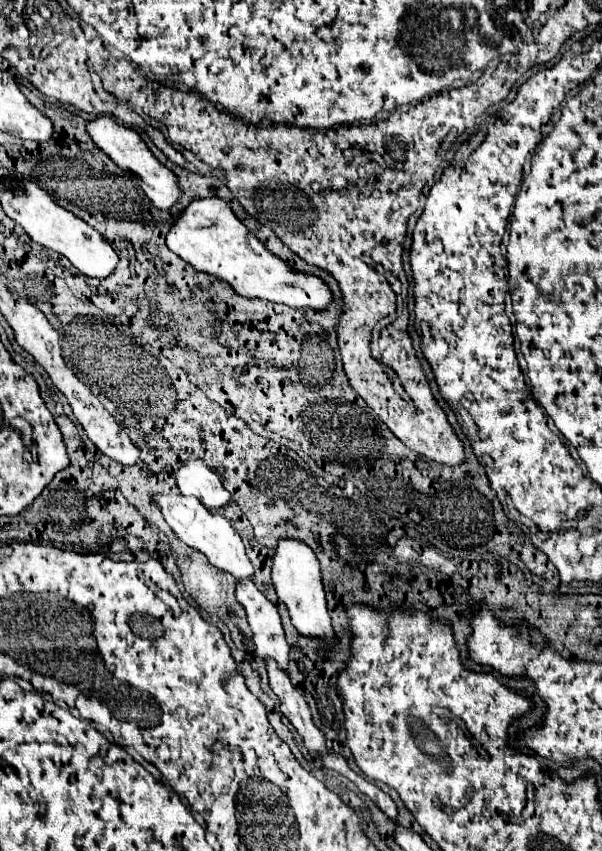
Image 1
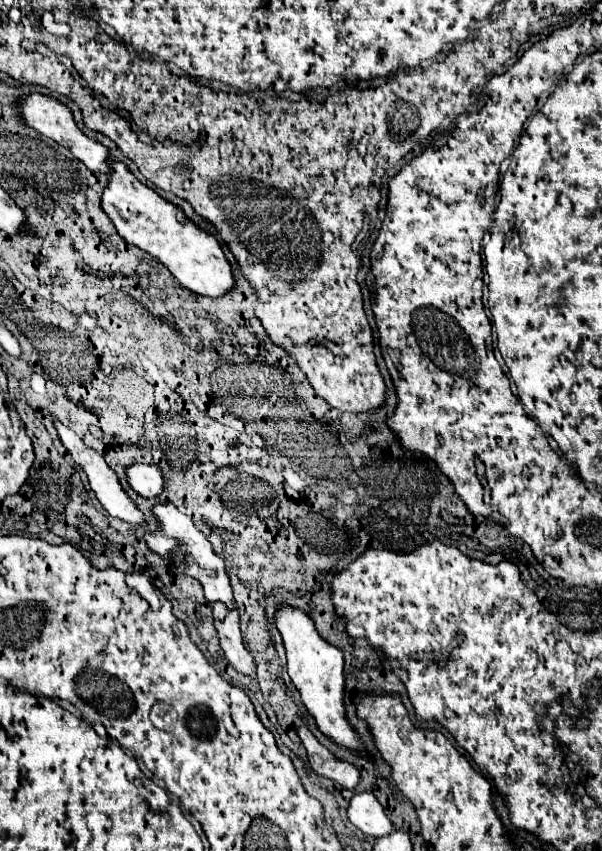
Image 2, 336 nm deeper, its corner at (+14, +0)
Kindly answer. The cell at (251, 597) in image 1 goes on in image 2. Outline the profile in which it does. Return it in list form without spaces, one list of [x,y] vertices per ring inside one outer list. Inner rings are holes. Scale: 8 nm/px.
[[[155,503],[151,507],[151,511],[153,511],[155,519],[159,521],[159,531],[145,535],[147,547],[153,553],[161,555],[165,559],[165,563],[175,573],[187,573],[189,577],[197,579],[203,585],[203,591],[205,591],[205,597],[207,597],[209,603],[223,601],[223,603],[227,603],[227,607],[235,607],[235,603],[233,603],[233,591],[231,591],[229,575],[225,573],[223,559],[219,559],[213,553],[209,539],[193,525],[193,521],[187,515],[179,513],[173,503]]]

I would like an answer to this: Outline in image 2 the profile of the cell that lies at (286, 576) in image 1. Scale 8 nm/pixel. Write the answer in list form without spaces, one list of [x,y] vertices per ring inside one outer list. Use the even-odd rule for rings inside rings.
[[[279,605],[275,613],[277,629],[283,637],[285,651],[287,651],[287,671],[301,693],[301,701],[307,707],[307,711],[313,715],[317,729],[331,739],[335,745],[341,745],[349,751],[357,751],[365,757],[367,749],[353,729],[353,725],[347,721],[347,711],[345,711],[345,677],[343,677],[343,655],[337,647],[325,643],[321,635],[317,635],[317,629],[313,627],[313,621],[303,613],[293,607]]]

